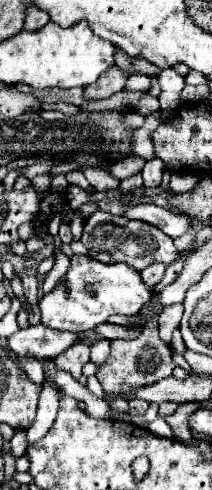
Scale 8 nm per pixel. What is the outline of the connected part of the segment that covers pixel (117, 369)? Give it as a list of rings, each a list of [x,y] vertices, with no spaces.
[[[152,319],[146,325],[146,329],[140,333],[140,337],[136,337],[136,339],[114,339],[110,343],[110,355],[98,367],[96,377],[98,377],[104,393],[122,395],[124,399],[132,399],[134,389],[146,387],[146,385],[152,385],[152,383],[164,379],[164,377],[170,377],[174,367],[176,365],[172,361],[172,349],[168,343],[164,343],[158,337],[158,323],[156,323],[156,319]]]

